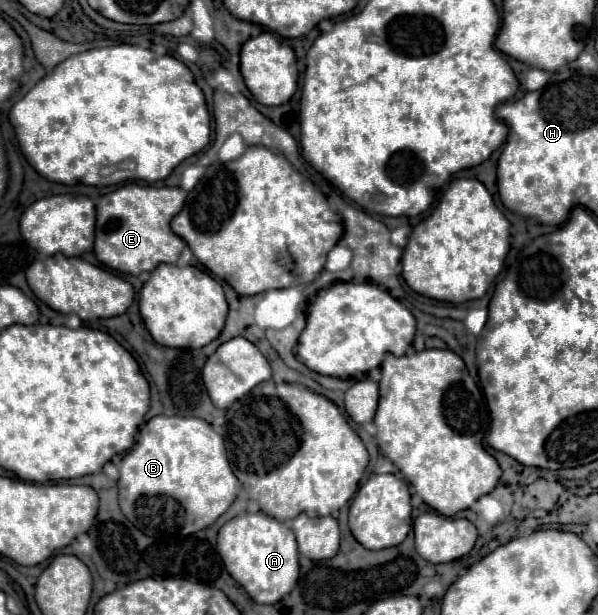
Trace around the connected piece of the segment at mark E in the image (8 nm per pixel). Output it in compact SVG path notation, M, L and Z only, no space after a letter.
M126 183L116 191L102 195L96 205L96 259L114 271L130 275L152 271L160 263L176 263L184 241L172 233L170 221L184 205L184 199L186 191L180 187L152 187L138 183Z

